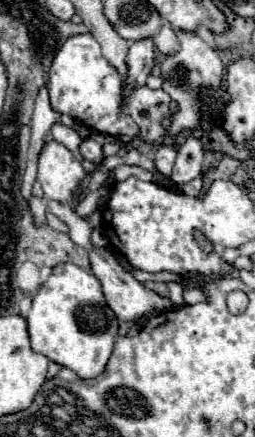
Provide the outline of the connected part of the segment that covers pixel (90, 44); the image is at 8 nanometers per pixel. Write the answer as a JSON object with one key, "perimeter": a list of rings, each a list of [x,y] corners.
{"perimeter":[[[78,34],[64,42],[48,72],[48,92],[50,104],[56,112],[76,118],[76,122],[84,124],[92,132],[112,136],[136,136],[140,132],[138,124],[122,110],[122,76],[102,56],[102,50],[92,34]]]}

